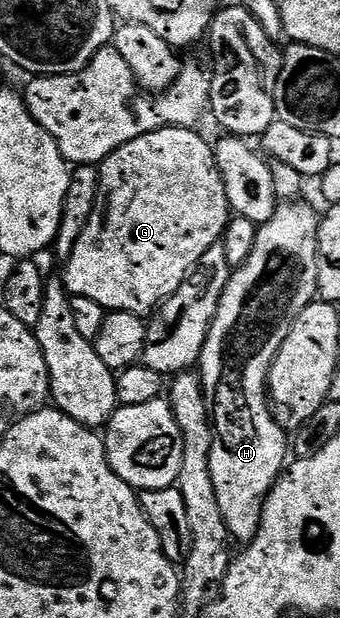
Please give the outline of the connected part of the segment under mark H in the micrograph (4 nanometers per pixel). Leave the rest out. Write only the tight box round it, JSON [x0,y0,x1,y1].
[197,204,320,544]

